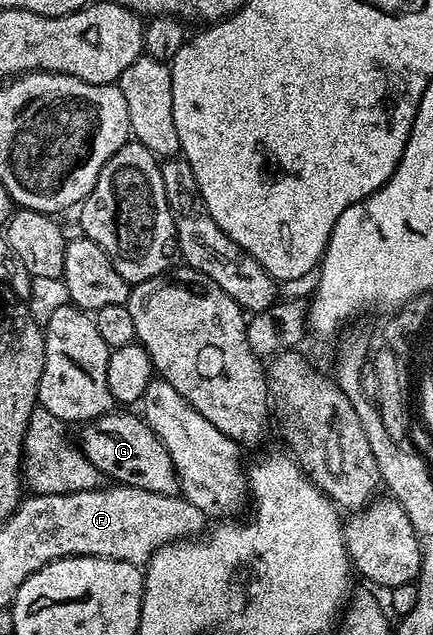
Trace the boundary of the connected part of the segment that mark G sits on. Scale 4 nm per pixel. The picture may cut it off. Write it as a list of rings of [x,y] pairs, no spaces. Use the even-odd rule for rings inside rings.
[[[107,412],[81,427],[80,445],[84,456],[96,464],[101,473],[115,483],[132,488],[144,488],[144,492],[157,494],[178,494],[178,477],[168,456],[168,448],[152,432],[145,417],[134,414],[114,414]]]

